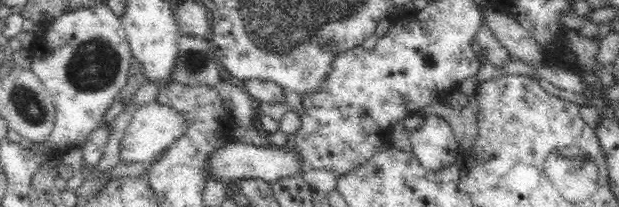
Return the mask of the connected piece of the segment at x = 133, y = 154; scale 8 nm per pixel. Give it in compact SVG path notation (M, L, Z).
M153 100L138 106L121 140L122 159L128 163L149 164L153 158L168 150L174 142L178 142L180 138L184 137L188 124L187 116L170 104L161 104L161 102Z

